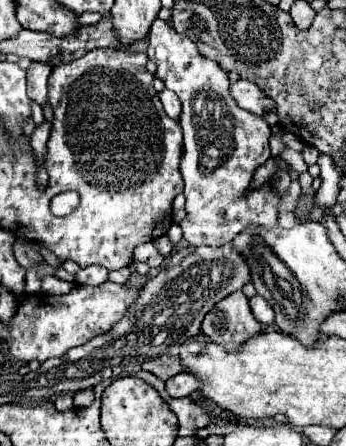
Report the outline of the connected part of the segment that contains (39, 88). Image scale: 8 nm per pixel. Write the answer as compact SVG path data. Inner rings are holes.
M31 63L31 67L27 69L29 97L41 107L49 107L49 93L47 93L49 75L51 75L51 67L45 63Z

